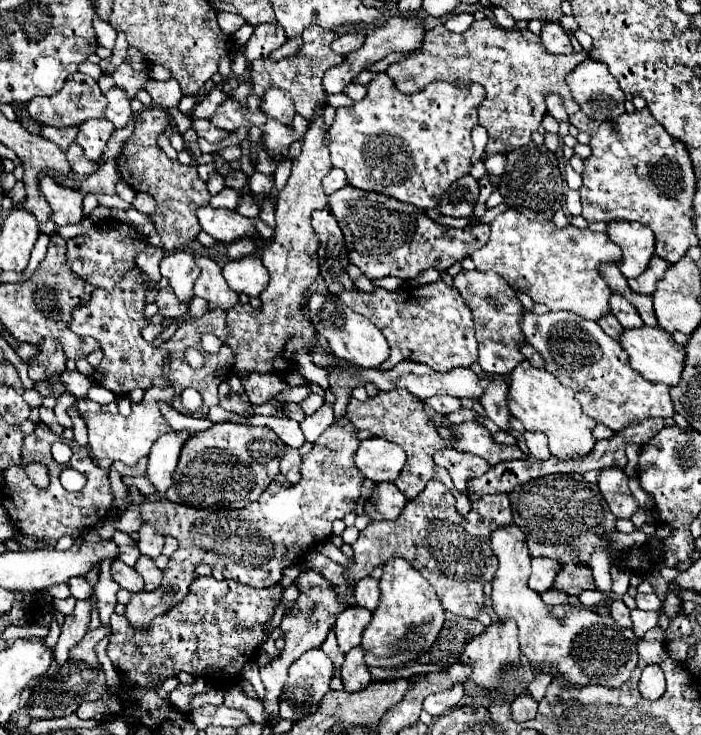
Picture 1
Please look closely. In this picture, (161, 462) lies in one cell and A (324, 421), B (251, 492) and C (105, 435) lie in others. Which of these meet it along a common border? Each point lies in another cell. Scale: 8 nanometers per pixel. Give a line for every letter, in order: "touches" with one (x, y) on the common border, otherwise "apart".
A: apart
B: touches (177, 463)
C: touches (157, 438)

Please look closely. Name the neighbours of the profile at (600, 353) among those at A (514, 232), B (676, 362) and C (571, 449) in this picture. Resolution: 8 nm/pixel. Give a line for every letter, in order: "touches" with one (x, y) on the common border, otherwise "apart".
A: touches (574, 313)
B: touches (636, 369)
C: touches (574, 395)

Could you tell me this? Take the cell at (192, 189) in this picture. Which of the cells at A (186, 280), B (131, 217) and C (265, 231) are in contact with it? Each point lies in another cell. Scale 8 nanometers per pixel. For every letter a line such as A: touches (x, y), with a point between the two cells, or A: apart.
A: touches (173, 250)
B: touches (157, 232)
C: touches (197, 216)

